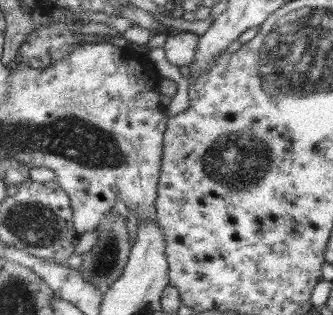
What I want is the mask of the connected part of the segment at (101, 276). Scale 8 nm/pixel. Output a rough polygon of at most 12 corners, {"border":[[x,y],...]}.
{"border":[[105,212],[81,277],[106,294],[131,251],[126,221]]}

